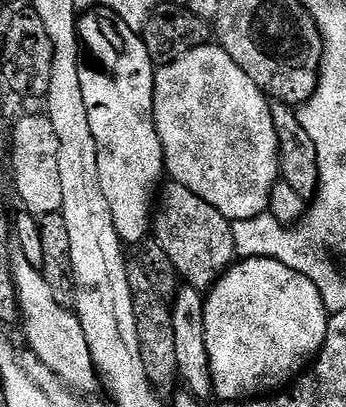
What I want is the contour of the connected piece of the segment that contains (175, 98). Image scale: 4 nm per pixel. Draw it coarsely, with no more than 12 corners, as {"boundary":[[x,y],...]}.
{"boundary":[[220,45],[156,68],[172,182],[230,221],[279,179],[265,92]]}

